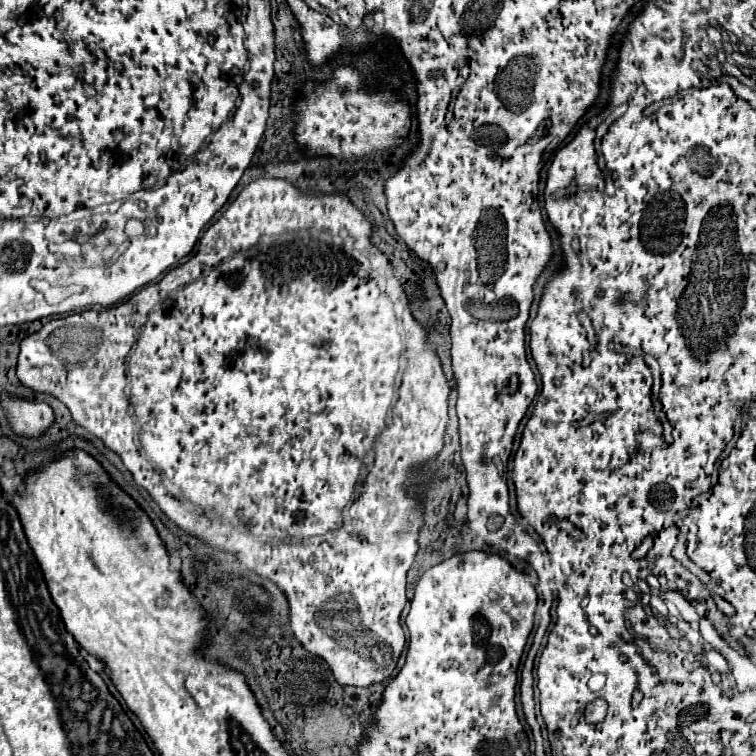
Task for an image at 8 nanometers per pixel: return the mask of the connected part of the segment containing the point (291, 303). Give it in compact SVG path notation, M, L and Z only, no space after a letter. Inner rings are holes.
M257 178L251 184L247 184L239 192L239 196L229 204L229 208L221 214L221 218L205 230L203 238L199 240L199 248L189 262L167 272L161 282L145 286L141 292L133 294L127 302L121 302L105 310L92 308L49 320L47 324L41 326L41 330L37 330L35 334L27 336L21 342L21 352L17 362L17 378L21 380L21 384L31 388L33 392L51 394L57 400L61 400L69 408L77 426L85 428L91 436L95 436L109 450L121 456L125 468L133 474L135 484L155 500L155 504L179 530L183 530L185 534L197 536L209 548L219 548L223 552L233 554L239 560L239 564L247 566L257 576L275 582L287 596L289 626L293 636L301 642L301 646L309 654L323 658L329 664L335 680L343 686L371 686L375 682L387 680L393 674L397 660L403 652L405 634L403 634L399 616L407 602L405 600L407 570L413 564L415 554L419 550L417 538L419 538L419 528L423 528L423 512L417 510L417 504L421 504L421 500L435 484L435 476L431 474L431 470L425 470L423 466L435 462L443 450L443 438L449 424L447 406L449 406L449 394L451 394L449 380L445 378L439 356L435 352L437 348L429 340L423 324L411 314L401 282L393 276L393 266L387 260L387 256L379 252L379 248L375 248L375 244L371 242L371 232L373 232L373 224L369 224L369 218L361 210L357 210L355 204L349 200L349 196L343 192L327 194L311 188L301 190L289 180ZM329 231L339 236L353 236L357 240L357 248L367 248L369 258L353 246L355 242L353 238L331 236ZM143 454L147 454L147 460L155 462L155 466L159 466L159 470L163 472L157 472L157 470L149 472L149 464L143 464Z

